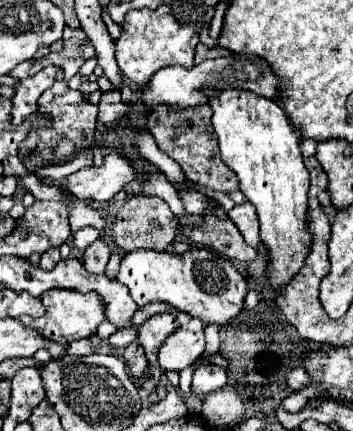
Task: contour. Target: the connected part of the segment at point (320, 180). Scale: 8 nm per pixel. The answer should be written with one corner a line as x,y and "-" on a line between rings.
306,157
306,159
304,159
304,165
306,165
306,169
310,171
310,191
308,191
308,195
310,195
310,197
318,197
322,191
328,189
326,173
324,173
324,169
322,169
322,165
318,163
316,157

